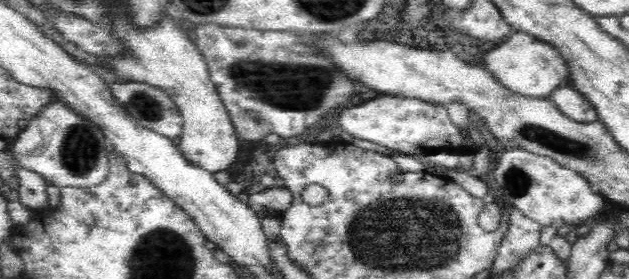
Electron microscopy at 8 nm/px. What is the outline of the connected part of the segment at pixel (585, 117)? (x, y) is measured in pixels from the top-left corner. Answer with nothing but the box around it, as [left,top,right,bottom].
[547,84,600,123]

